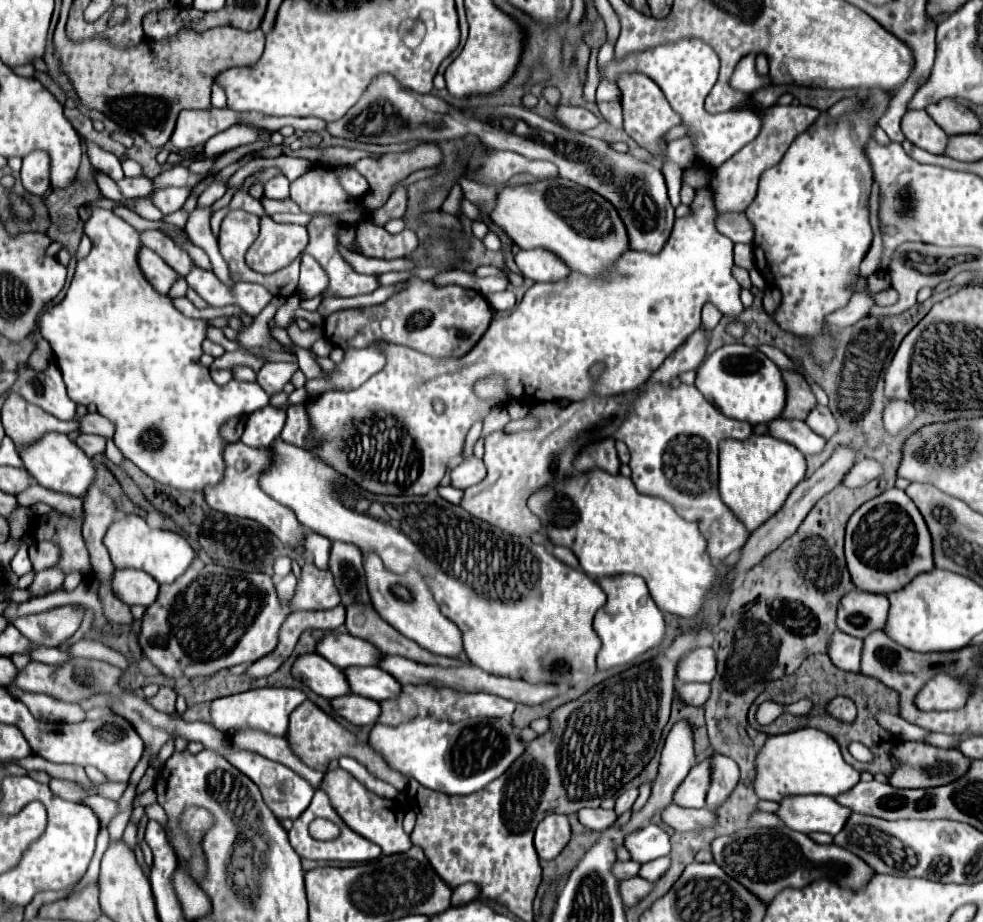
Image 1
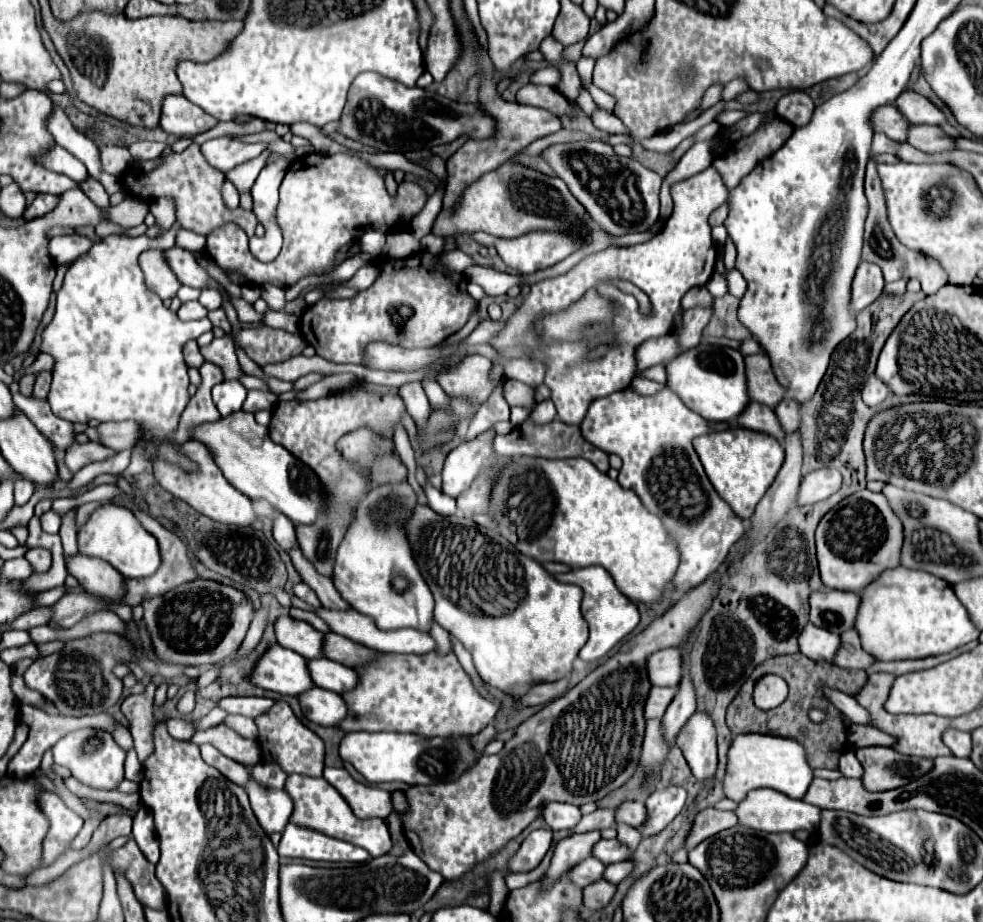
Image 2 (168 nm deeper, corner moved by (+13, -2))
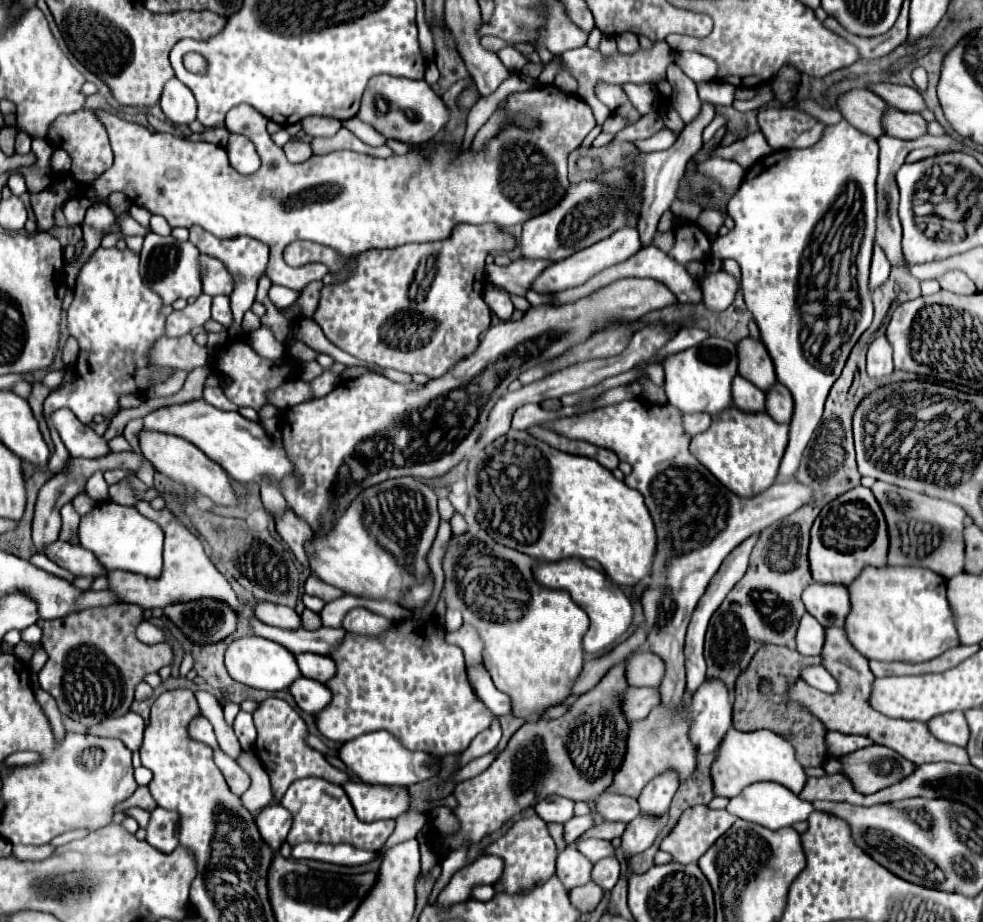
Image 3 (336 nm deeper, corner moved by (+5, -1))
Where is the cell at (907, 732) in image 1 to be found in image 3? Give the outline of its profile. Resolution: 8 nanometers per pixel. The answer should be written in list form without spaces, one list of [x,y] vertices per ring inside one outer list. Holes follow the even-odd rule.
[[[803,666],[801,668],[801,678],[813,686],[813,688],[819,688],[827,694],[835,692],[837,690],[837,682],[835,678],[831,678],[831,674],[827,674],[827,670],[823,666]]]

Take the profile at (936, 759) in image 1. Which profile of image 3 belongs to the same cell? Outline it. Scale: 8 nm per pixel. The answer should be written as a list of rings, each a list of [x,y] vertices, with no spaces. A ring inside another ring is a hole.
[[[867,746],[845,754],[839,758],[841,774],[845,774],[853,788],[861,794],[873,794],[883,790],[905,776],[909,776],[915,766],[907,762],[903,756],[895,754],[887,746]]]

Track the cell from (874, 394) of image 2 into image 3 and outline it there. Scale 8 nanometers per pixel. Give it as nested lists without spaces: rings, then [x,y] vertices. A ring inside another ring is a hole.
[[[887,336],[875,338],[875,340],[869,344],[869,350],[867,350],[867,362],[869,362],[867,372],[869,372],[873,378],[879,378],[879,376],[883,376],[883,374],[889,374],[889,372],[893,370],[891,354],[893,354],[893,348],[891,348]]]

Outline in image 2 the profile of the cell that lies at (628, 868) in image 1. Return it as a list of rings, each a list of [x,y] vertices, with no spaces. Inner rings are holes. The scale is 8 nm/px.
[[[591,857],[591,859],[585,859],[583,863],[579,863],[579,867],[575,867],[575,871],[571,871],[571,875],[567,875],[577,887],[587,887],[599,879],[603,879],[603,873],[605,873],[605,863],[601,863],[599,859]]]

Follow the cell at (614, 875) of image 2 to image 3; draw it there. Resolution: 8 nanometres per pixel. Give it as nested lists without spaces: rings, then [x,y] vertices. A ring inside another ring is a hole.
[[[615,856],[601,858],[593,866],[593,882],[597,886],[601,886],[605,892],[609,892],[617,884],[619,874],[621,874],[621,864],[619,864],[619,860]]]

